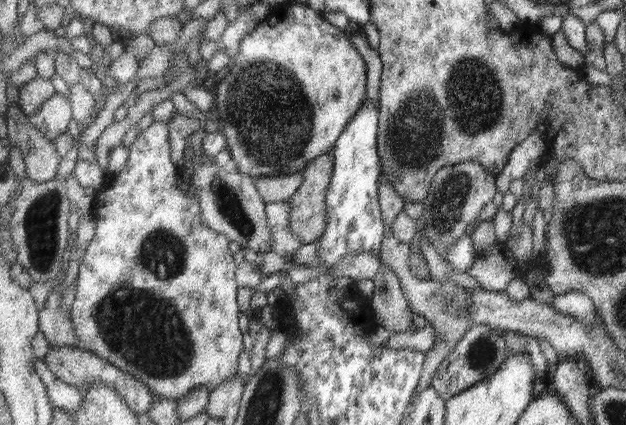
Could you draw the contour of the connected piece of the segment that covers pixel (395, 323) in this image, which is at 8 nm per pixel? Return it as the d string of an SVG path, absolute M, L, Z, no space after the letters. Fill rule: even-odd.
M379 272L375 276L375 296L371 310L377 315L378 325L392 334L408 331L413 323L413 310L406 300L404 289L395 272Z

